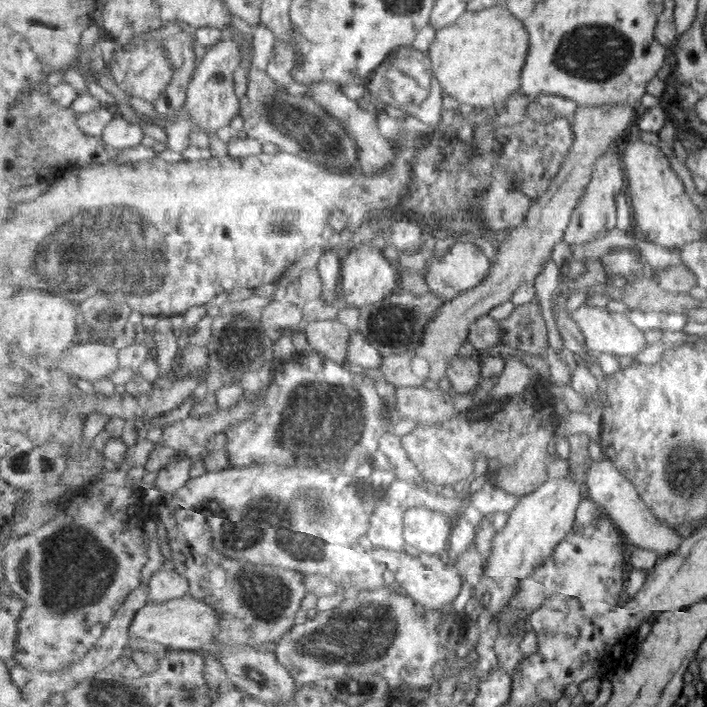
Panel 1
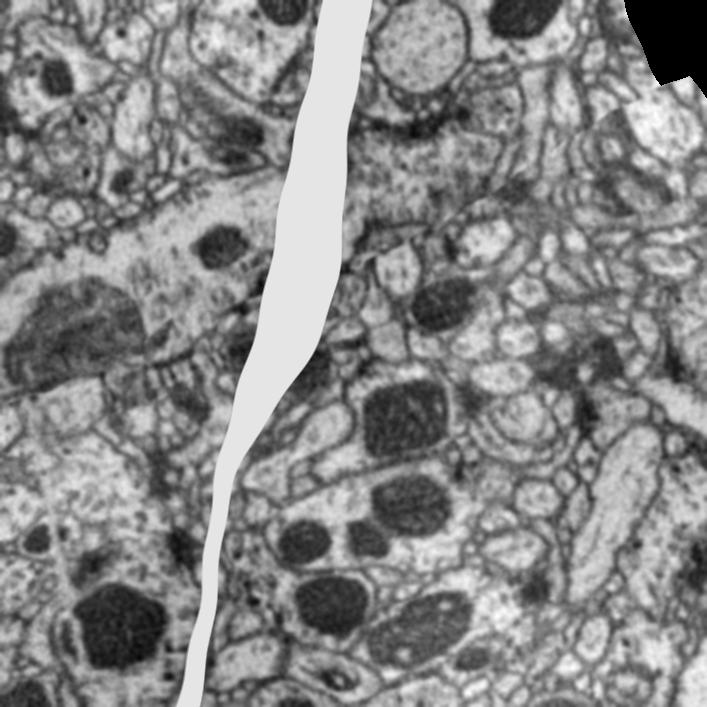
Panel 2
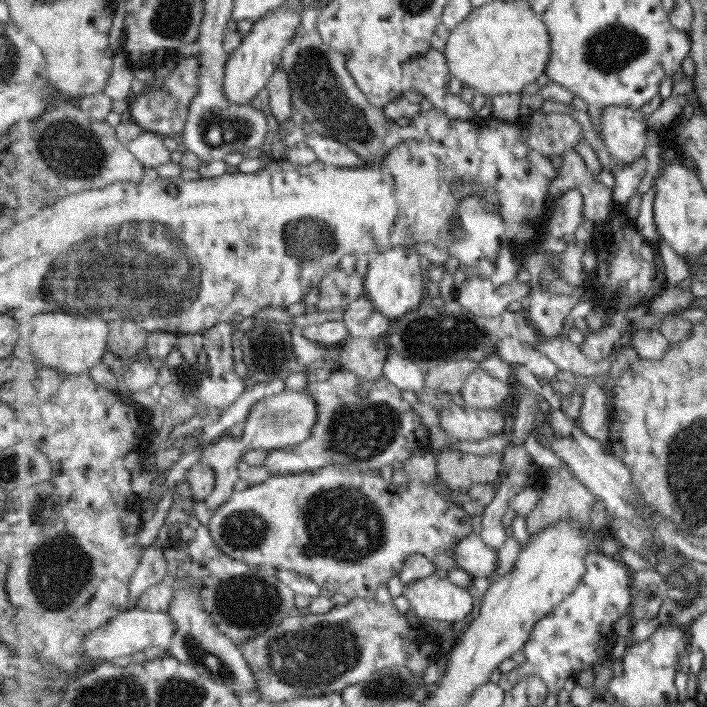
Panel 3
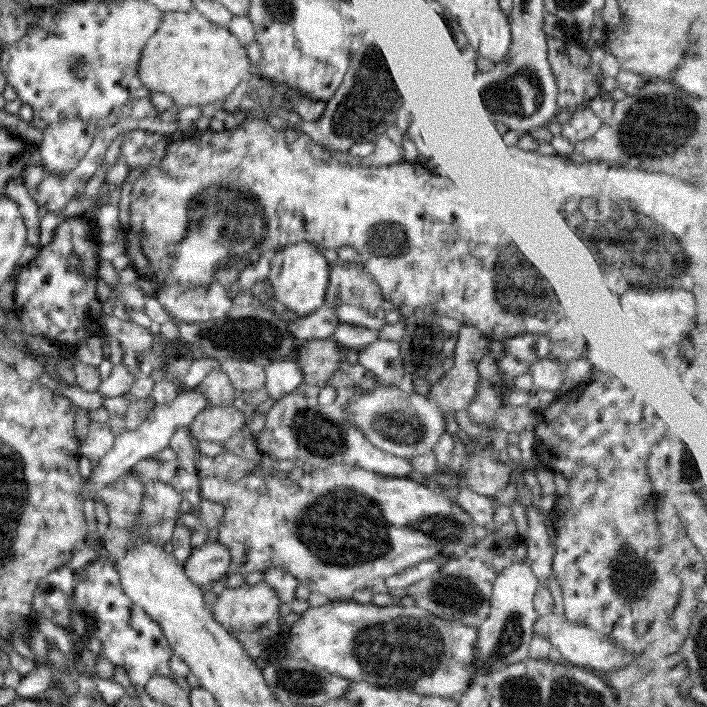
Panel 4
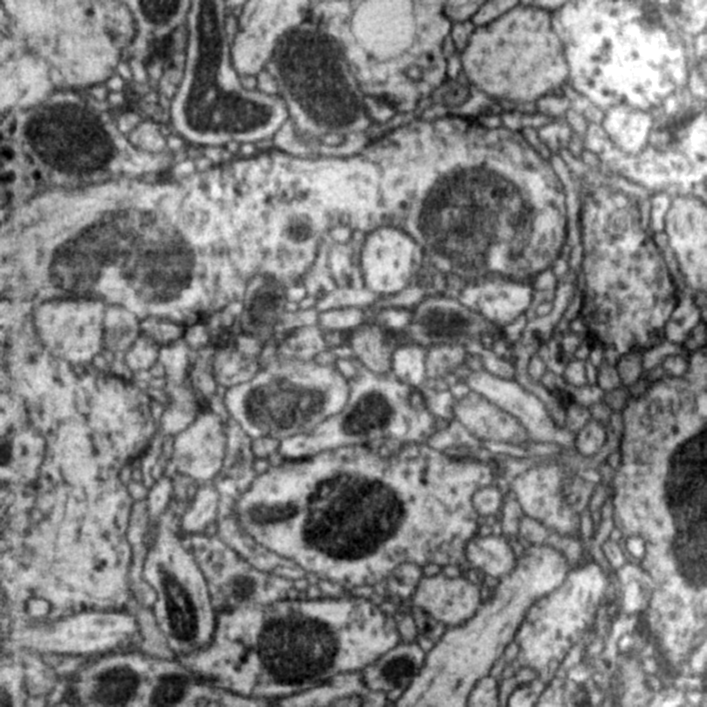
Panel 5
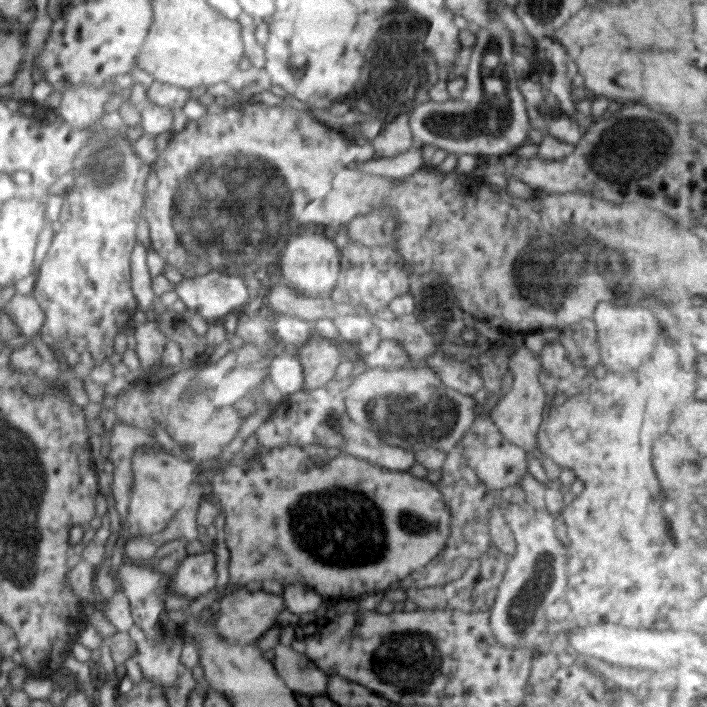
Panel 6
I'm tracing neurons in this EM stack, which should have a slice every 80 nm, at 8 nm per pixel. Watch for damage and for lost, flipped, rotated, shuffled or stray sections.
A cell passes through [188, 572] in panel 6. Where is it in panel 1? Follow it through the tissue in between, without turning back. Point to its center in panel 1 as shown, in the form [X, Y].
[429, 531]

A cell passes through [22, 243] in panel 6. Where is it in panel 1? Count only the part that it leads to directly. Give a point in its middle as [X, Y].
[663, 212]

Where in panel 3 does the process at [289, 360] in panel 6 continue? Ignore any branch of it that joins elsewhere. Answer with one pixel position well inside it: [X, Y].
[404, 374]

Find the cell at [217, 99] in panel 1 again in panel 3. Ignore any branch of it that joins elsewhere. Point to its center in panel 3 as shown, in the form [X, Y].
[249, 70]

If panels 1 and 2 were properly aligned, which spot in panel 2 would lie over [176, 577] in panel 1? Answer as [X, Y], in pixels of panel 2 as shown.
[247, 612]

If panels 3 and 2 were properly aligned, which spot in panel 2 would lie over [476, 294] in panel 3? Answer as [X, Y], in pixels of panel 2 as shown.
[474, 247]

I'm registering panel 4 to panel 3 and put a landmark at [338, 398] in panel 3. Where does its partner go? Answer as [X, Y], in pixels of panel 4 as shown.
[349, 403]

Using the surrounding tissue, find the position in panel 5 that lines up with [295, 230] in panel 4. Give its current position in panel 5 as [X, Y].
[397, 220]

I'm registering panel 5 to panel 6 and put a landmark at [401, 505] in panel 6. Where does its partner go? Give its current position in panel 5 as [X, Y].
[300, 494]

